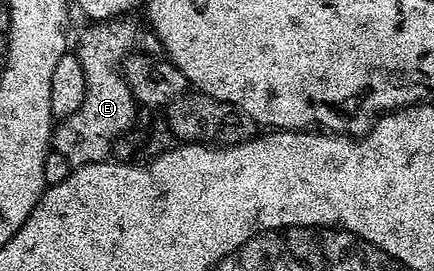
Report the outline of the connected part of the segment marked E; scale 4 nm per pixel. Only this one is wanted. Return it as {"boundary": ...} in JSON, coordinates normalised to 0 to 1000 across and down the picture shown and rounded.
{"boundary":[[[265,66],[219,85],[214,103],[217,251],[212,236],[198,269],[194,376],[184,376],[184,406],[175,406],[175,421],[141,432],[120,487],[120,546],[147,568],[164,613],[242,594],[256,572],[265,509],[300,483],[311,454],[313,373],[276,247],[313,162],[309,89],[300,66]]]}

